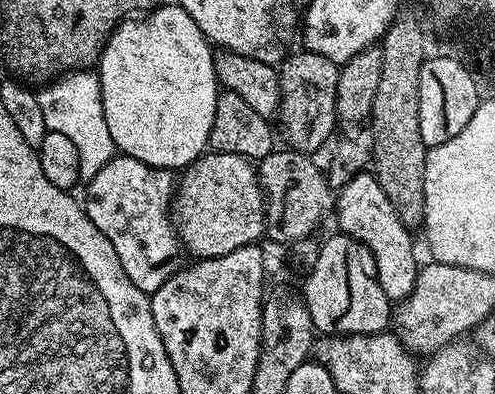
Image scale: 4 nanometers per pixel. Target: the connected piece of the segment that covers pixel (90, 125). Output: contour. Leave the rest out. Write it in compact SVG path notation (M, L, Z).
M82 69L62 74L53 81L37 91L43 121L49 131L63 133L75 144L79 153L79 173L82 180L88 181L118 154L117 147L111 141L111 132L107 130L107 119L103 117L100 78L92 70Z

